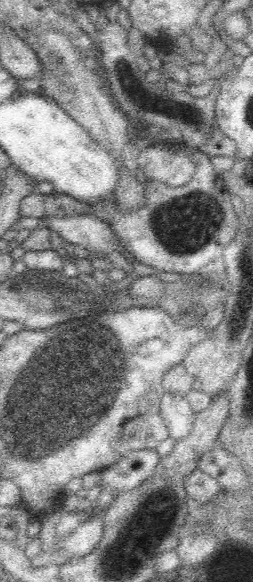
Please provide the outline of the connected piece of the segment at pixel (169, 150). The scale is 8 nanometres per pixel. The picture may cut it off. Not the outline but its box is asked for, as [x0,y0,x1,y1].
[136,142,197,188]

